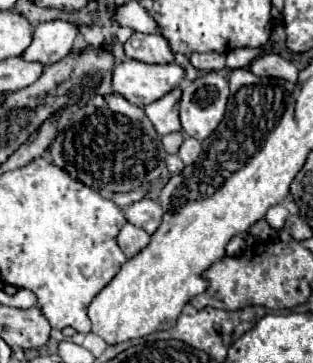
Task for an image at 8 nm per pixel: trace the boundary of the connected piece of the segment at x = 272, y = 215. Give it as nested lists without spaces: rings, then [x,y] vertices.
[[[276,205],[267,211],[265,219],[272,228],[281,230],[285,225],[288,215],[289,212],[287,209]]]

